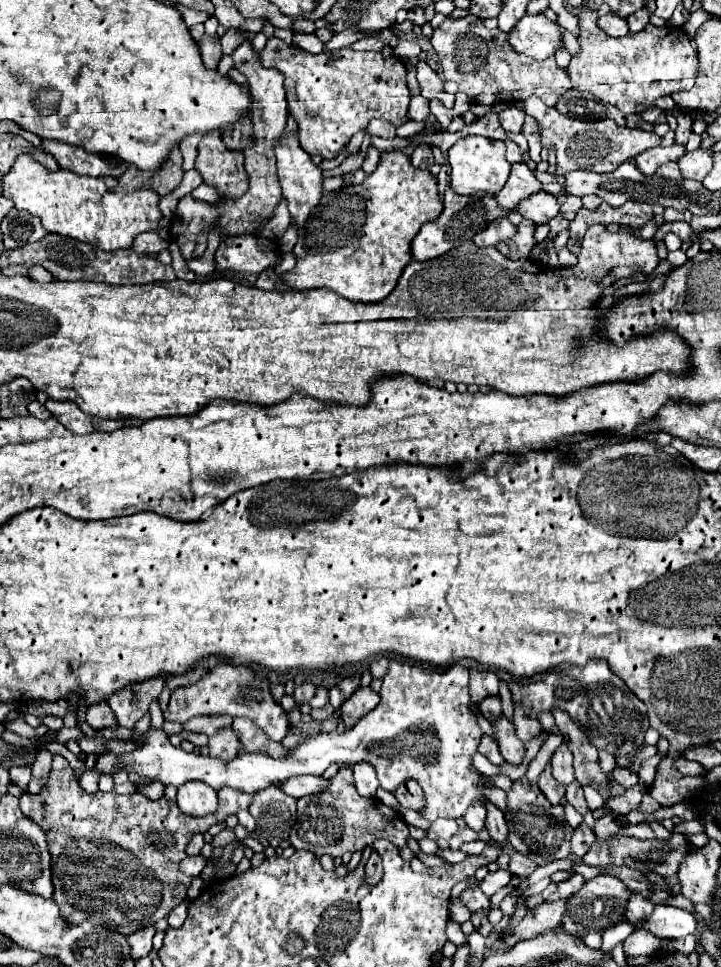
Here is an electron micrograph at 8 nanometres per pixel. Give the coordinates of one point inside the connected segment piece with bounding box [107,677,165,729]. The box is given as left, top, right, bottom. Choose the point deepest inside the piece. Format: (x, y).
(132, 702)

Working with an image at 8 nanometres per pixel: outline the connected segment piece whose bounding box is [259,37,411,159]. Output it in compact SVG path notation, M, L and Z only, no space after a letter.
M269 37L265 49L259 53L259 59L261 59L263 67L275 67L277 71L281 71L285 75L285 93L287 93L289 115L297 121L299 143L301 143L303 151L307 151L309 155L321 155L323 159L333 159L357 131L363 131L369 125L371 119L383 119L395 127L403 125L409 119L407 107L409 107L411 95L409 95L409 87L405 81L407 67L395 55L385 59L381 51L353 51L347 47L311 55L299 47L287 45L283 39Z

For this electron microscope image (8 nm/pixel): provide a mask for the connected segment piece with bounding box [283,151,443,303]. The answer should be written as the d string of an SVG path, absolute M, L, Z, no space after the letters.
M401 151L383 153L383 155L381 155L381 161L379 161L379 165L377 165L377 169L375 169L371 175L367 175L363 183L359 183L359 185L349 185L349 187L343 187L343 189L325 193L323 199L325 199L325 205L323 205L323 201L321 201L321 203L319 203L319 209L315 209L315 213L311 215L311 221L307 221L307 225L303 225L303 229L299 229L299 241L297 241L297 245L295 245L295 249L293 249L295 257L297 257L297 265L295 265L295 269L287 271L287 273L283 275L283 279L285 279L285 283L287 283L289 287L295 287L295 289L323 289L323 287L325 287L325 289L331 289L331 291L339 293L339 295L345 297L345 299L351 299L351 301L367 301L367 303L383 301L383 299L395 289L395 285L397 285L397 281L399 281L399 277L401 277L401 273L403 273L403 269L405 269L405 265L411 261L411 241L413 241L415 235L419 233L421 225L425 225L427 221L435 221L435 219L441 215L441 211L443 211L443 201L441 201L439 191L437 191L437 177L433 177L427 169L417 169L417 167L413 167L411 159L409 159L405 153L401 153Z

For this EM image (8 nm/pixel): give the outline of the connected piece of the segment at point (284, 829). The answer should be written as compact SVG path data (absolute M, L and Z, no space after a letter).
M267 787L255 793L249 813L255 817L257 835L265 837L273 847L289 837L293 827L297 799L289 797L281 787Z

